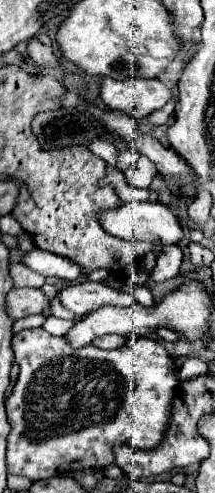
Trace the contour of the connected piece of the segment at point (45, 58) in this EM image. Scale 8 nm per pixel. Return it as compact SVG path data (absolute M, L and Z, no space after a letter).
M31 39L27 51L29 51L29 57L37 65L41 65L41 67L59 67L59 57L55 55L55 51L53 51L51 45L43 45L41 41Z

